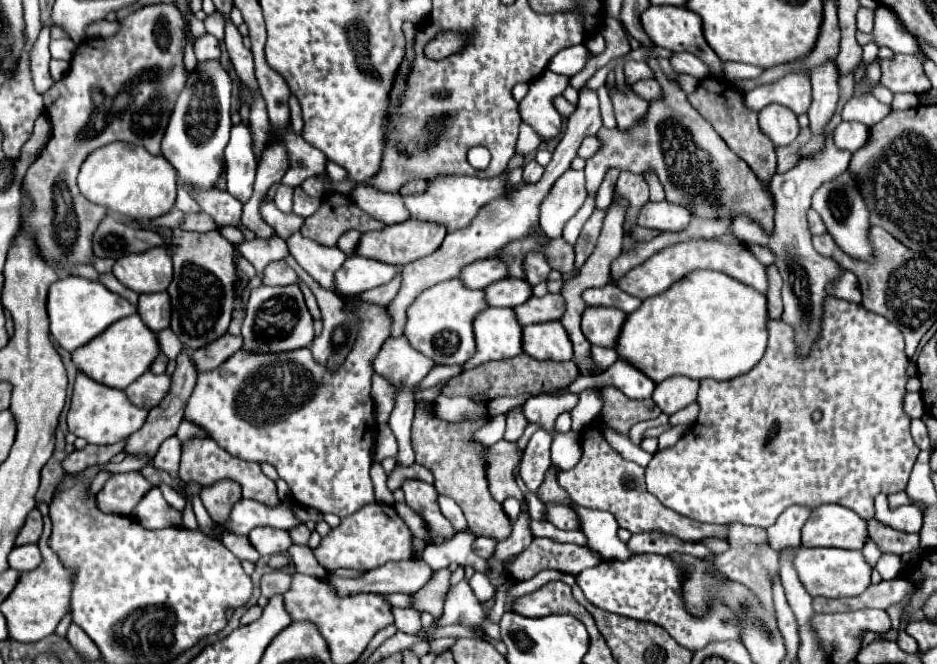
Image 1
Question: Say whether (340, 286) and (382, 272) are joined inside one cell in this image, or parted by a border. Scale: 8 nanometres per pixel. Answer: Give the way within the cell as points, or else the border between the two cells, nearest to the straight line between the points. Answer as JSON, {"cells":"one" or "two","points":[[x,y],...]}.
{"cells":"one","points":[[361,277]]}

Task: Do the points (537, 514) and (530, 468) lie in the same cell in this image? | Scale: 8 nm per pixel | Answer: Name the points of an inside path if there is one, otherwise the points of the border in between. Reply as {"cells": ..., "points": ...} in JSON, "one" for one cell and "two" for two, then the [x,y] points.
{"cells":"two","points":[[518,475],[523,479],[523,482],[525,482],[527,490],[529,490],[531,494],[536,494]]}

